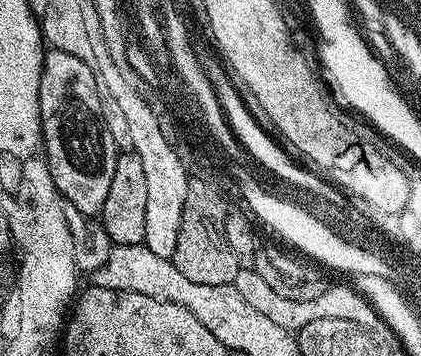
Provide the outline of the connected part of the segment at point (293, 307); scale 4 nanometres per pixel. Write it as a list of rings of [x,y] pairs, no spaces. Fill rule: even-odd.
[[[252,268],[239,269],[232,284],[236,292],[240,292],[240,296],[244,296],[244,300],[252,304],[252,308],[256,308],[256,312],[268,316],[268,320],[272,320],[274,324],[280,324],[280,328],[291,332],[301,330],[304,324],[312,324],[312,320],[352,320],[352,324],[363,326],[365,330],[371,332],[377,331],[377,326],[383,325],[381,316],[369,299],[350,284],[327,285],[326,290],[320,292],[320,296],[315,296],[313,300],[288,300],[288,296],[280,296],[280,292],[272,292],[269,284]]]

